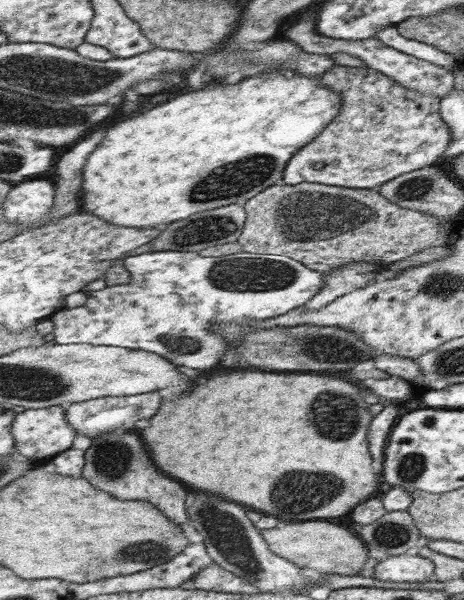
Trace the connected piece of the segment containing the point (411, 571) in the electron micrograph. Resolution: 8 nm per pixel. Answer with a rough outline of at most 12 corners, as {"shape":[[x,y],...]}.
{"shape":[[380,555],[380,581],[432,580],[434,563],[419,555]]}

